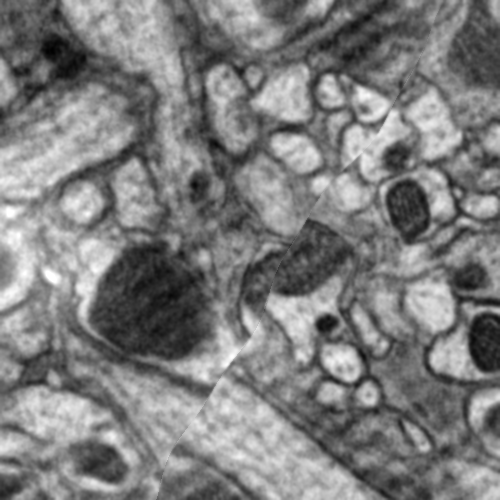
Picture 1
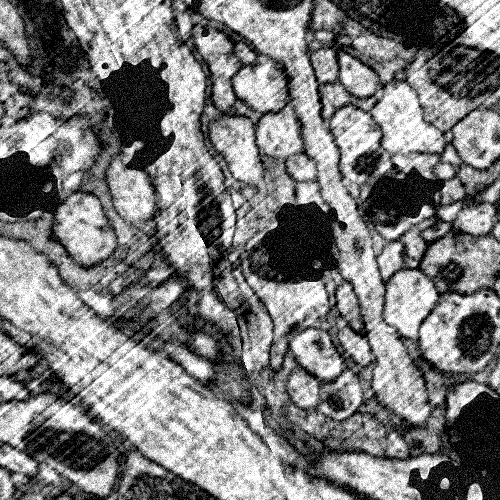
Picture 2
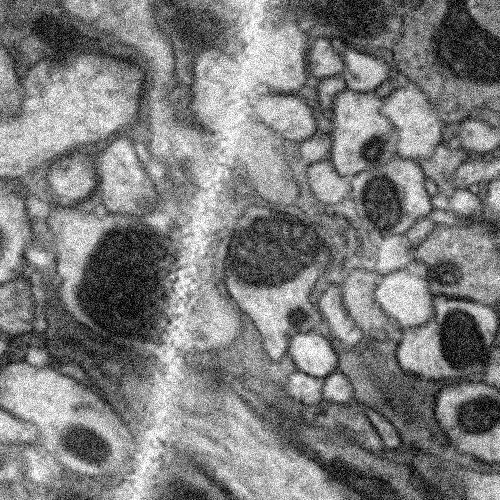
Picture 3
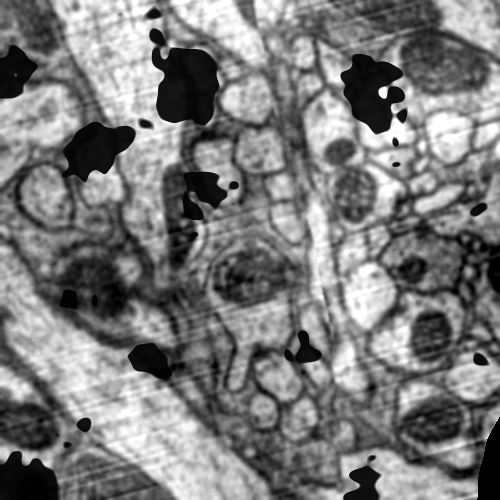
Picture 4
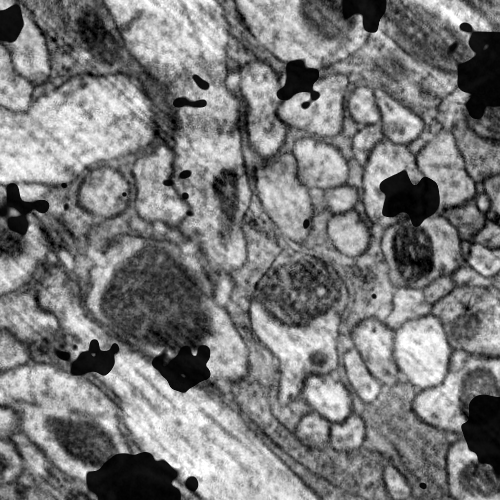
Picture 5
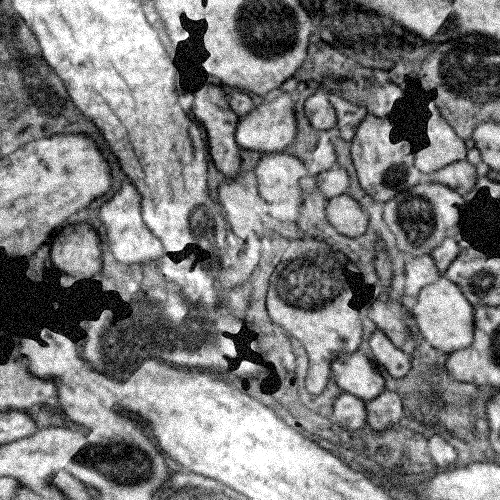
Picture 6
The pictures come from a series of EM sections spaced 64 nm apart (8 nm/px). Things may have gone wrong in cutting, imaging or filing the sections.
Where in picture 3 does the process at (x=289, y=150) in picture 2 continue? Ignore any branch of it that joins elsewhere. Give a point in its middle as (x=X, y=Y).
(x=291, y=115)

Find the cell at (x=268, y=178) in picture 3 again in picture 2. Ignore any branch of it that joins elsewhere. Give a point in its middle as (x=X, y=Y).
(x=235, y=136)

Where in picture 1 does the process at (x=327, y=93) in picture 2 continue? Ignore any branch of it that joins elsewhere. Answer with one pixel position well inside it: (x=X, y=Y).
(x=334, y=123)

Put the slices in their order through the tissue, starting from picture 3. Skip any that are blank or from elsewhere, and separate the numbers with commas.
3, 1, 5, 6, 4, 2

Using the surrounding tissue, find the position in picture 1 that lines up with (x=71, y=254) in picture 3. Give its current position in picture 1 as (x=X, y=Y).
(x=86, y=274)

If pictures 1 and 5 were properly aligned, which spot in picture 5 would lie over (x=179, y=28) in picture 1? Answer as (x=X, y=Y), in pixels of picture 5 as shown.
(x=223, y=26)

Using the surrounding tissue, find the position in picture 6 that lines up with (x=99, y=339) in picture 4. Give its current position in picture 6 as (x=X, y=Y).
(x=172, y=364)

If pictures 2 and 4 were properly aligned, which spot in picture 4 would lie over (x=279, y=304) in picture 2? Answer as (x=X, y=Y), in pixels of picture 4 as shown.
(x=242, y=323)

